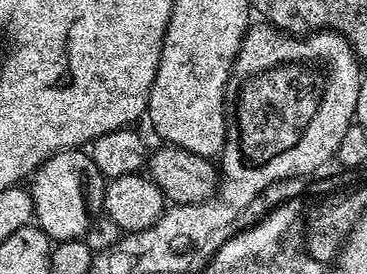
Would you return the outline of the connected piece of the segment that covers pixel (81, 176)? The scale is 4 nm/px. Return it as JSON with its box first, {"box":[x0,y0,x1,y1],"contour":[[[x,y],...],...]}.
{"box":[27,148,107,241],"contour":[[[69,148],[65,152],[56,152],[37,167],[31,177],[31,183],[33,185],[29,184],[27,189],[33,198],[35,224],[48,234],[50,241],[82,239],[89,225],[93,223],[95,214],[102,211],[107,180],[89,157],[88,151]]]}

